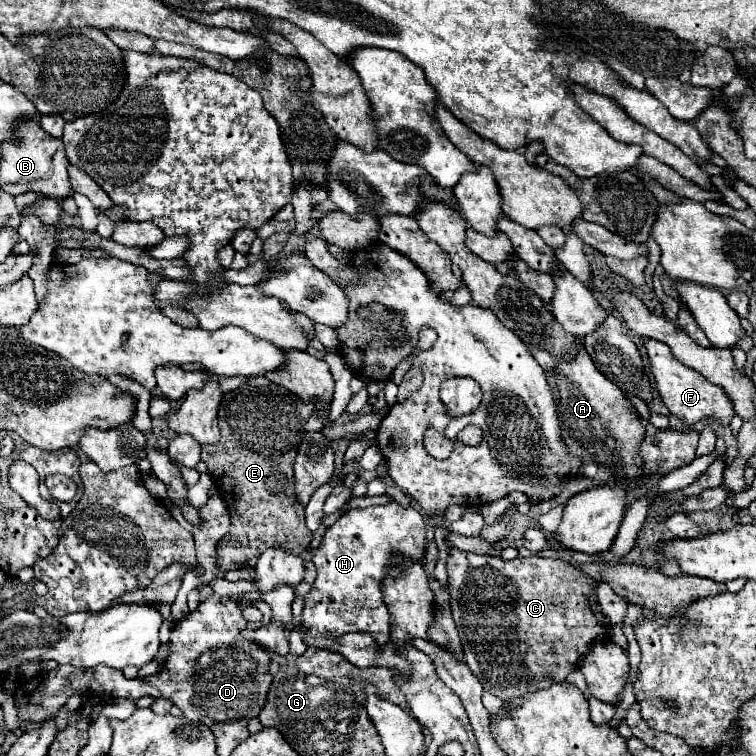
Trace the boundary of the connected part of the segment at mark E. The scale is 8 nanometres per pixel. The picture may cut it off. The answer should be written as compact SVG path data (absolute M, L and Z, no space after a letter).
M264 376L250 378L236 390L222 394L218 408L218 426L222 438L212 446L202 446L202 462L208 466L208 474L214 478L218 494L224 498L230 512L230 532L216 544L218 566L224 572L238 570L242 564L258 558L262 550L268 550L270 546L282 546L284 550L302 554L312 542L312 532L304 524L304 506L296 500L292 480L292 464L306 434L304 424L312 410L314 404L304 404L298 396L290 394L286 388L270 382Z

